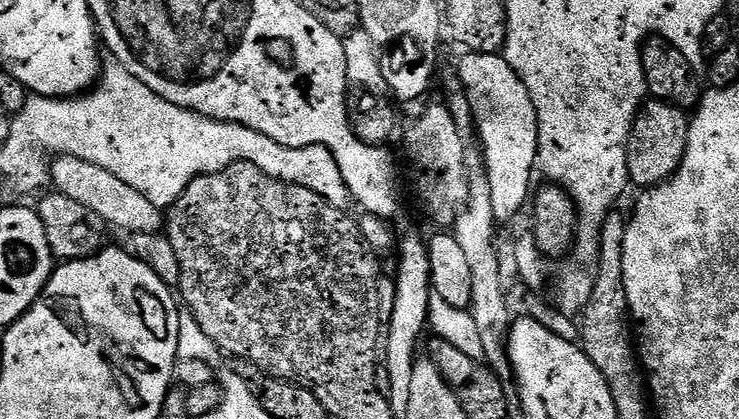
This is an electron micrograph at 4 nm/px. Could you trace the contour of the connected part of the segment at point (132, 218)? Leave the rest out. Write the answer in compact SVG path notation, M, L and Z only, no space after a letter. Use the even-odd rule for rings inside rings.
M73 156L55 157L50 164L50 184L59 195L74 198L74 202L86 206L88 210L94 210L98 218L102 218L113 229L121 228L124 234L156 234L165 227L165 213L154 206L154 202L150 202L146 194L138 194L134 186L126 186L122 178L114 178L110 170L102 170L102 166L94 166L94 162Z

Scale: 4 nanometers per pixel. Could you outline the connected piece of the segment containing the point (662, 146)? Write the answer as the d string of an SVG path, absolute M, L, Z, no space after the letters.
M649 99L632 123L628 139L628 179L637 189L655 188L669 180L680 169L688 145L690 116L685 109L675 108L661 100Z

